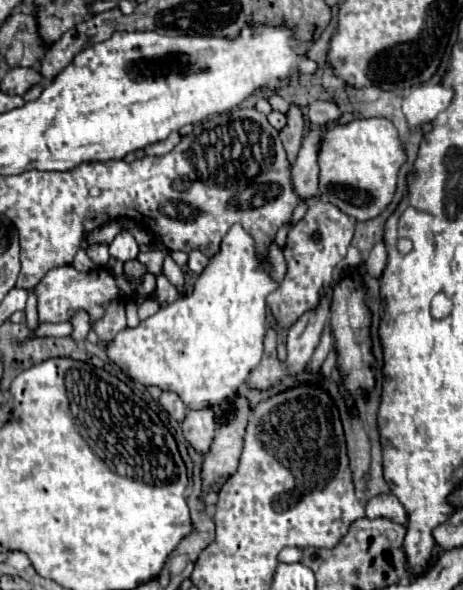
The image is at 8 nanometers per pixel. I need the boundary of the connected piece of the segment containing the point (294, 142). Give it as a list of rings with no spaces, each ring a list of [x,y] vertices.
[[[290,106],[290,112],[288,112],[288,126],[280,132],[280,140],[282,140],[284,150],[286,150],[286,154],[288,154],[290,166],[296,162],[296,154],[298,154],[298,150],[300,150],[302,136],[304,136],[304,118],[302,118],[302,110],[300,110],[298,106]]]

